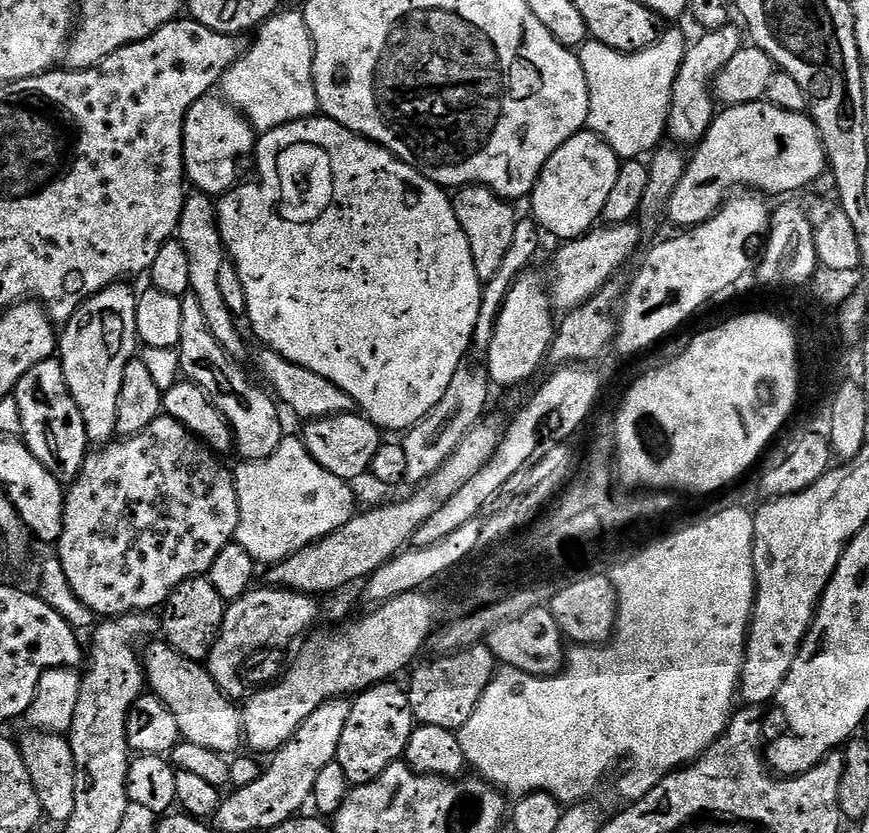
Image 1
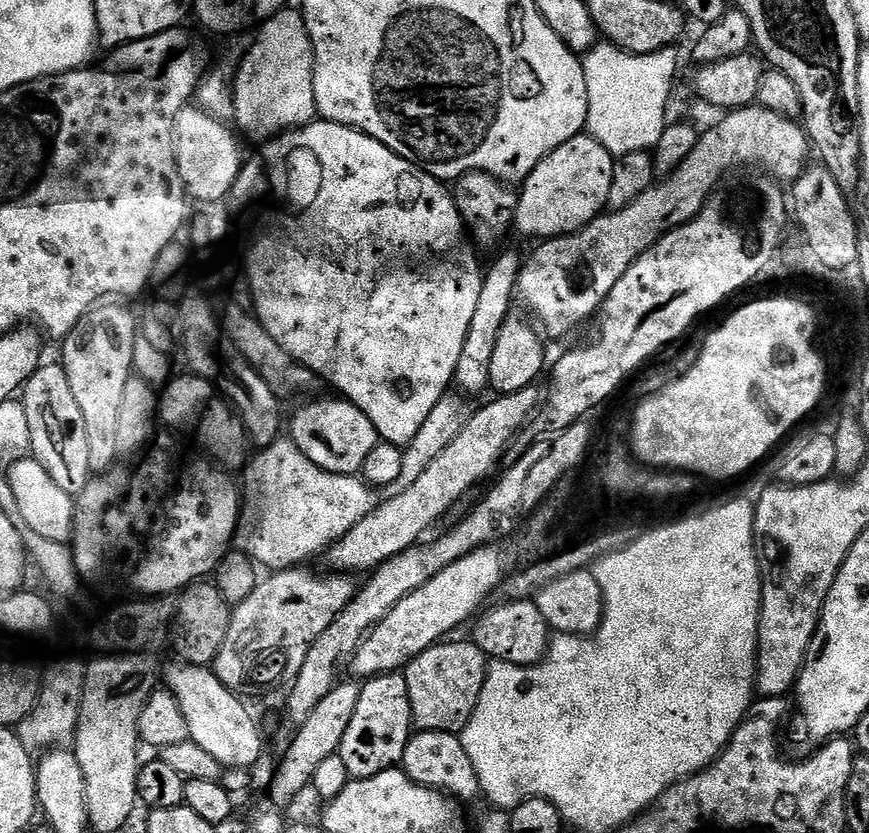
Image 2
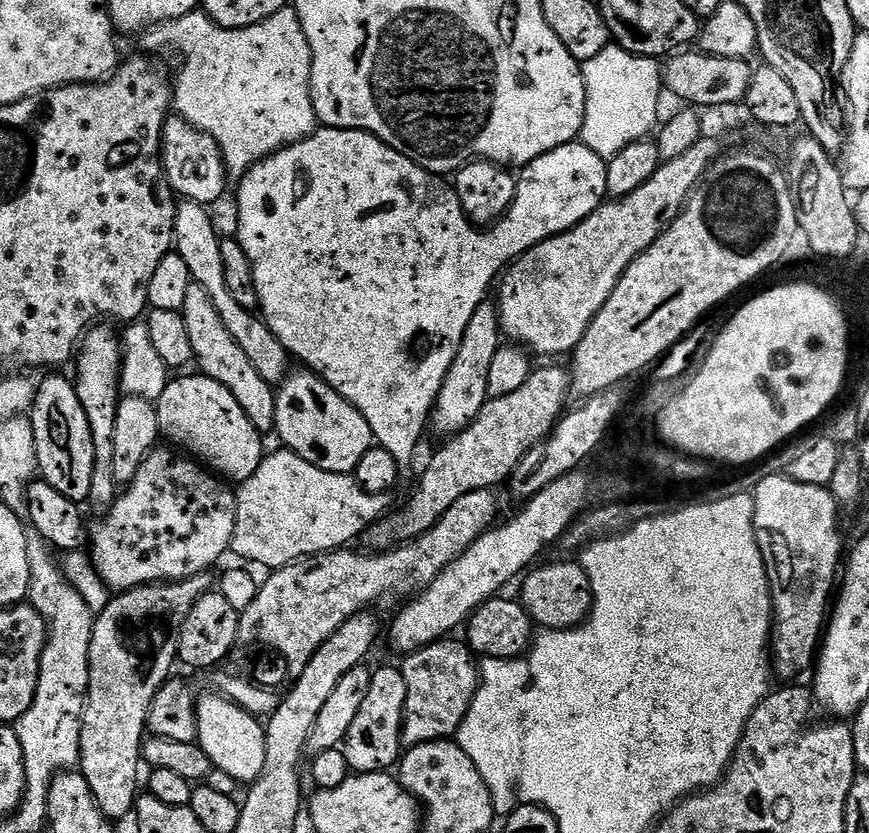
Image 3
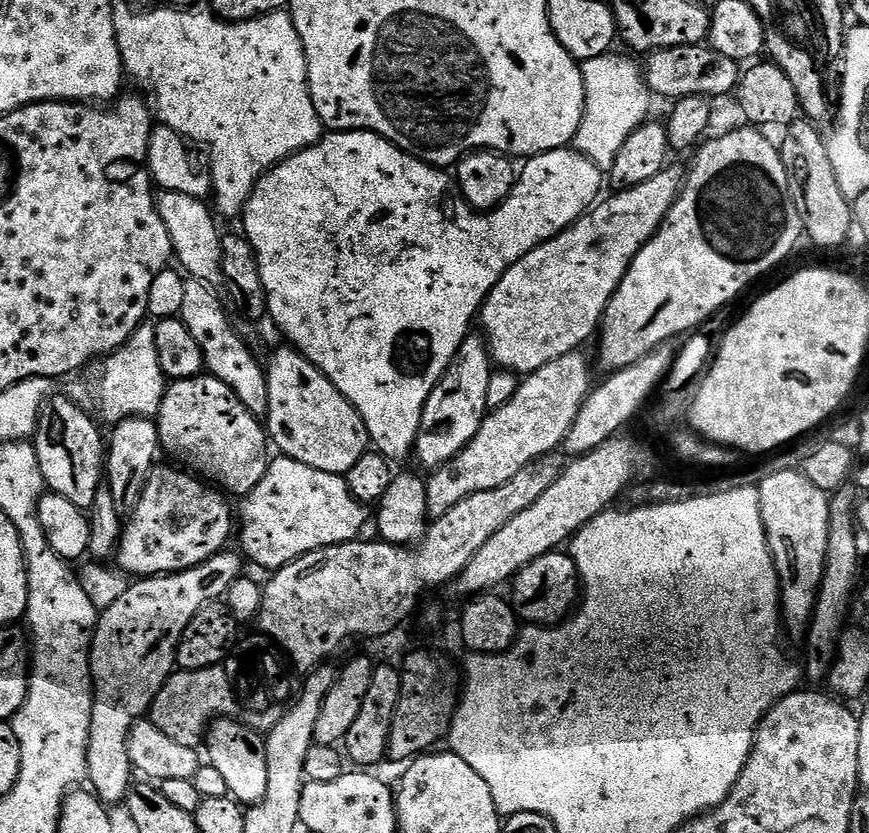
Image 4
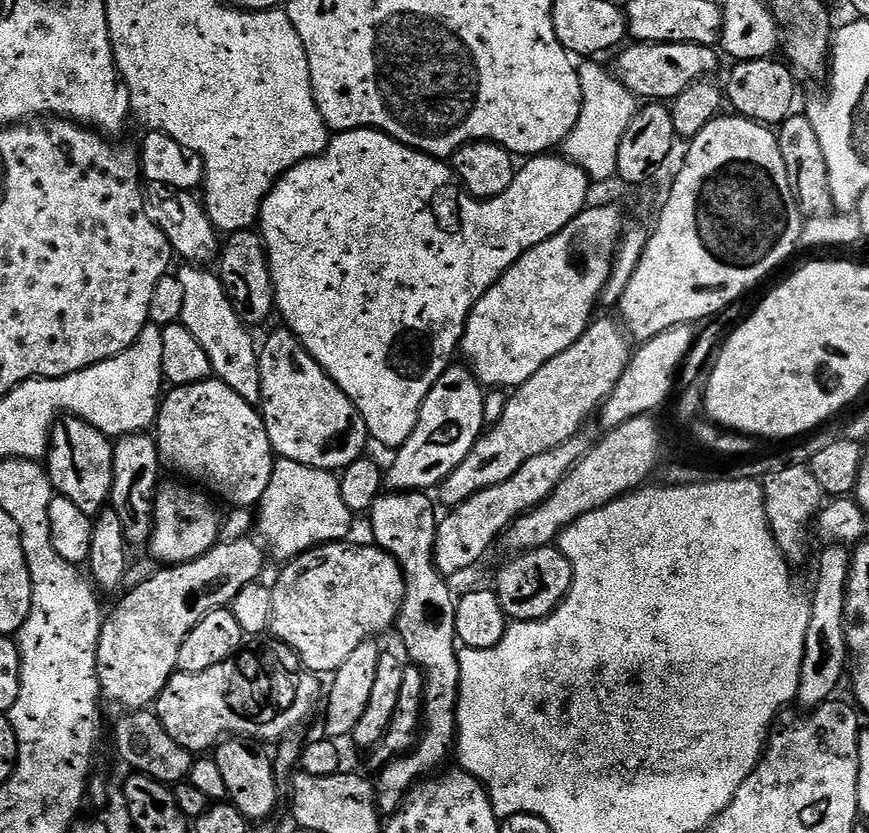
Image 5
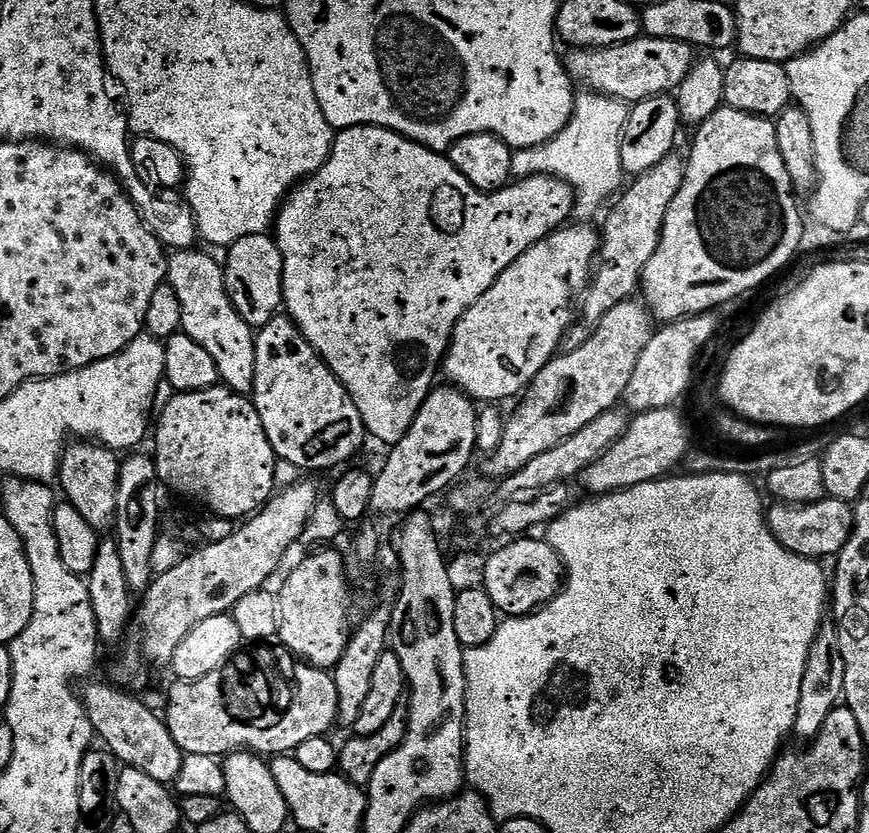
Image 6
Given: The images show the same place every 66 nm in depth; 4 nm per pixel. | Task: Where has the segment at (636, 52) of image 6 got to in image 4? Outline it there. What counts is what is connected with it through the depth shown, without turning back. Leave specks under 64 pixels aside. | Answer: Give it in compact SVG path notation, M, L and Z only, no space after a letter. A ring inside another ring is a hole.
M691 44L677 48L663 48L660 52L651 53L647 57L648 65L642 68L644 81L657 97L672 96L716 96L731 97L740 81L741 65L726 54L716 52L704 44Z

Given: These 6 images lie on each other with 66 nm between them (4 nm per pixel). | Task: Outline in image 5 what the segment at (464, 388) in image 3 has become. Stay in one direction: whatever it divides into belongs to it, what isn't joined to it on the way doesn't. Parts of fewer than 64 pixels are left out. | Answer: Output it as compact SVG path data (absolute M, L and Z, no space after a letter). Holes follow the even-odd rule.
M453 363L444 371L442 378L434 382L430 394L426 394L422 402L414 434L406 438L401 448L395 449L396 461L386 468L386 484L393 493L439 489L445 478L462 466L466 454L470 454L480 441L486 428L483 420L486 388L477 380L471 367L459 363Z

